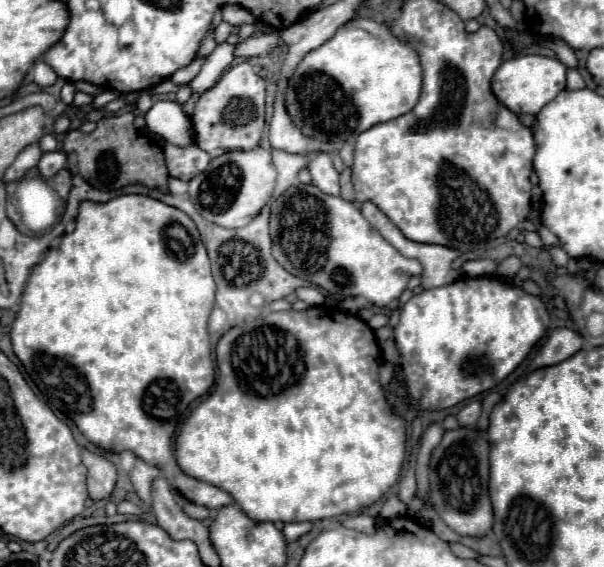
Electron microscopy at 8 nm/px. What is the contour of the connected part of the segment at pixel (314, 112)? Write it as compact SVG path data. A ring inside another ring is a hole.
M354 18L334 38L308 52L286 88L286 112L304 136L320 142L352 142L374 124L410 112L420 96L422 68L418 54L396 40L386 24ZM342 138L342 140L328 140Z

